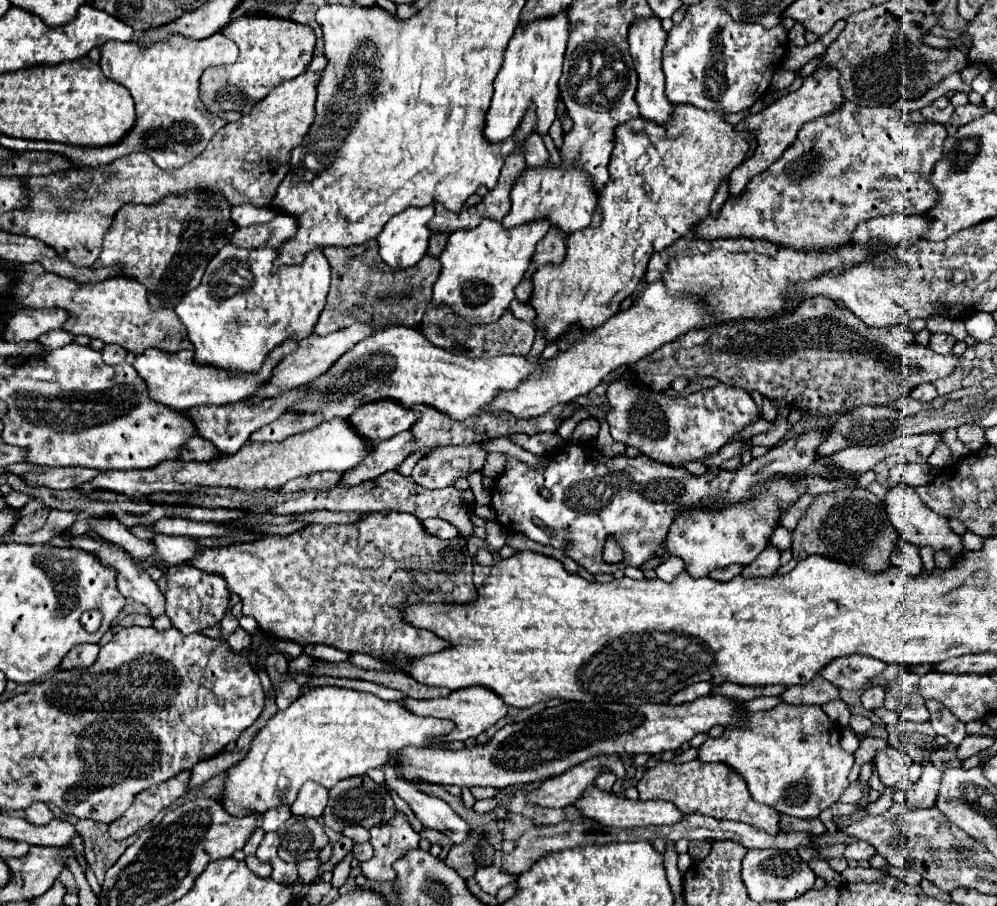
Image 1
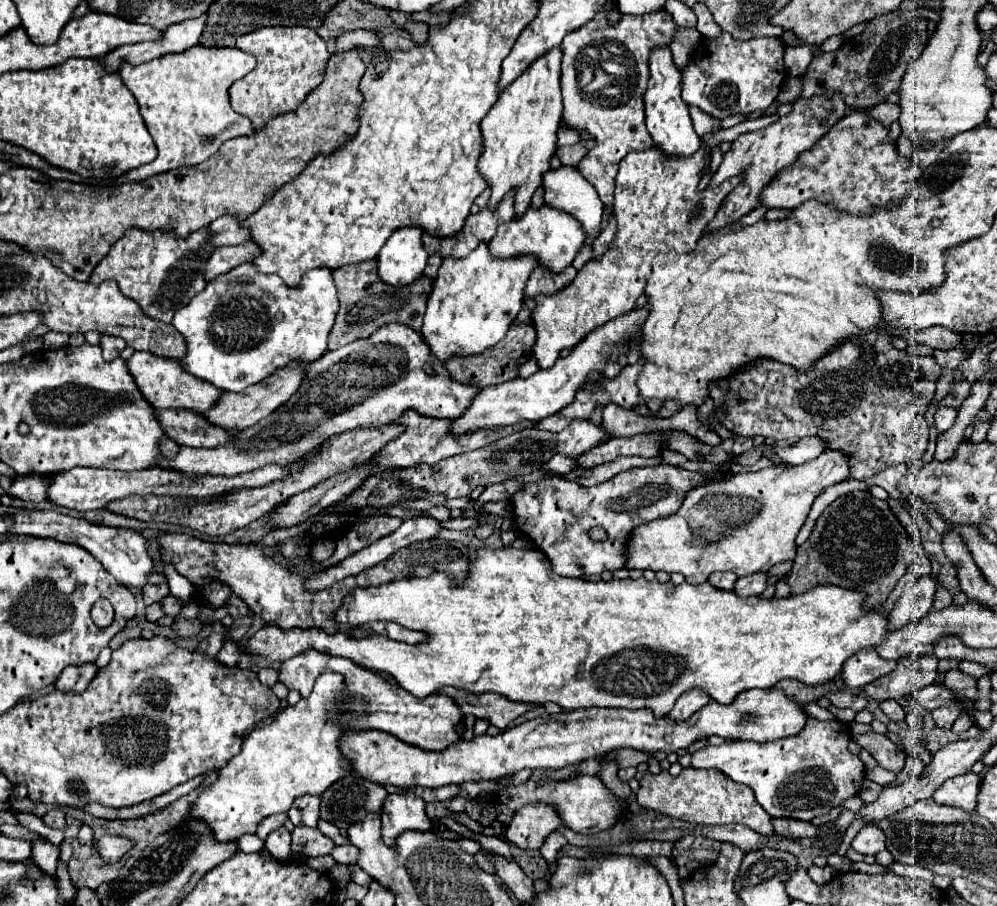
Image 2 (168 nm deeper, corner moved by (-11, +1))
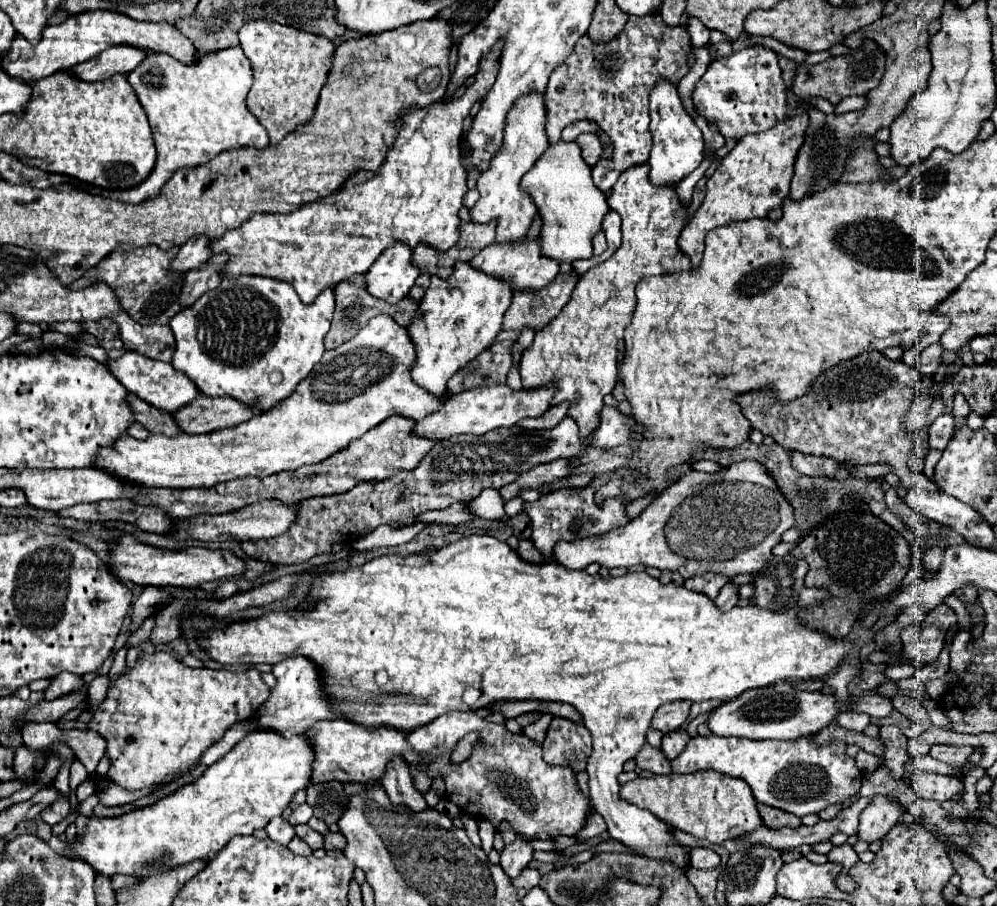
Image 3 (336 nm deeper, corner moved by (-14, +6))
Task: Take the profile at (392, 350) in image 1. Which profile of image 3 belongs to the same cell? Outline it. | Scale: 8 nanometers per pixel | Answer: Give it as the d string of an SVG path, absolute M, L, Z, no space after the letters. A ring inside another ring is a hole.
M378 315L370 319L370 323L358 331L356 337L346 341L344 345L326 351L322 361L314 365L310 371L310 377L306 381L300 381L298 389L278 409L270 409L270 413L262 413L252 417L246 423L204 433L204 435L182 435L182 437L166 437L166 435L150 435L146 441L138 441L130 435L122 435L112 449L102 449L98 455L96 467L106 469L114 473L116 477L140 483L144 487L214 487L216 483L230 481L236 477L268 477L280 471L294 471L302 465L312 465L318 461L324 461L326 457L338 453L338 449L346 449L350 441L362 437L362 433L368 433L374 429L374 425L380 425L390 415L402 415L410 417L414 421L420 421L422 417L428 417L430 411L438 409L450 393L444 393L442 397L432 397L416 385L410 377L410 369L416 361L416 349L410 341L410 333L406 333L406 327L398 325L392 317Z

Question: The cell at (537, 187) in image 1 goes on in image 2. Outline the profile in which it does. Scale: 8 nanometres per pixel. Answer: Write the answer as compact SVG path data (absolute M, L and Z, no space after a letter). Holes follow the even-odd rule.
M543 206L539 210L529 208L521 220L511 220L509 224L501 224L497 228L497 234L489 242L489 250L497 258L535 256L541 268L547 268L549 272L559 274L573 262L583 242L585 242L585 236L581 226L575 222L575 218L559 210L551 210L549 206Z

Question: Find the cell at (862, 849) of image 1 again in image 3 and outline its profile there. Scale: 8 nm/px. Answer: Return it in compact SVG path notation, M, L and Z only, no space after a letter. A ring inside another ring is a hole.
M884 795L874 797L872 803L866 807L866 813L860 815L858 839L866 843L880 841L900 821L902 811L904 809L898 803L888 801L888 797Z

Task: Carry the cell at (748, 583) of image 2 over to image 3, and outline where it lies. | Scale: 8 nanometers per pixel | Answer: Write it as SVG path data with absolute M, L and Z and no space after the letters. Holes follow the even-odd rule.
M726 583L722 589L720 589L720 593L718 593L718 597L714 599L714 603L720 607L720 609L732 609L738 601L740 601L740 595L738 595L738 589L740 589L740 585L736 585L736 583Z

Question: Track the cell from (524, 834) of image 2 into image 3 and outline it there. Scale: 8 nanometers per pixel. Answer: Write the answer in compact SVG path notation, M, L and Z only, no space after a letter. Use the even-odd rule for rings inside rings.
M514 837L512 843L508 843L502 851L502 859L500 859L500 867L506 871L508 877L518 877L518 873L522 873L522 869L532 861L534 855L534 847L532 841L526 841L526 837Z

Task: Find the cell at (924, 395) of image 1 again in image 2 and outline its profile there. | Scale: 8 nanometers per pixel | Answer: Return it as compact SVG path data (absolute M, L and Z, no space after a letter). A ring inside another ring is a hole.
M945 406L937 408L937 412L935 412L935 428L937 428L937 432L939 434L947 432L953 426L955 416L957 416L957 410L955 408L945 408Z

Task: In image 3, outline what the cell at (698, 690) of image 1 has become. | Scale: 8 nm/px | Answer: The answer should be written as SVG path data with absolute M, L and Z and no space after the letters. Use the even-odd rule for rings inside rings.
M674 701L668 705L662 705L652 719L652 727L662 731L662 733L670 733L676 731L688 717L690 717L690 701Z

